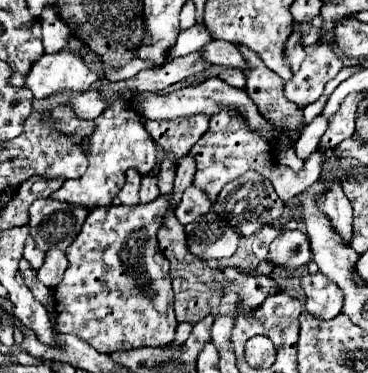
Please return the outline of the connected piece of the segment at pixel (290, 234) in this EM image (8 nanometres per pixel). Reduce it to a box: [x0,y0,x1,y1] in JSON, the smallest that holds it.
[270,230,312,274]

